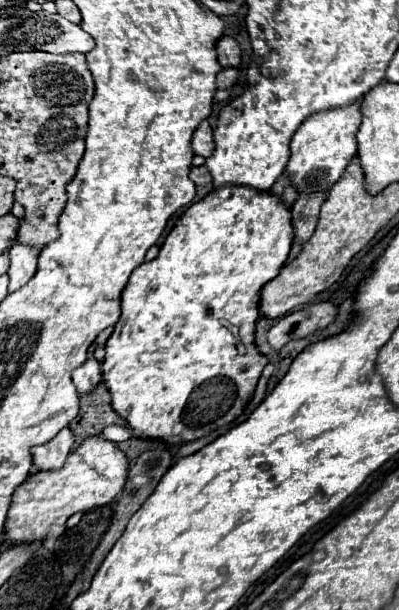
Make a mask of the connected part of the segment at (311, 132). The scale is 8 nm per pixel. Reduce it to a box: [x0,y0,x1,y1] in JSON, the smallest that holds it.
[286,98,362,194]

